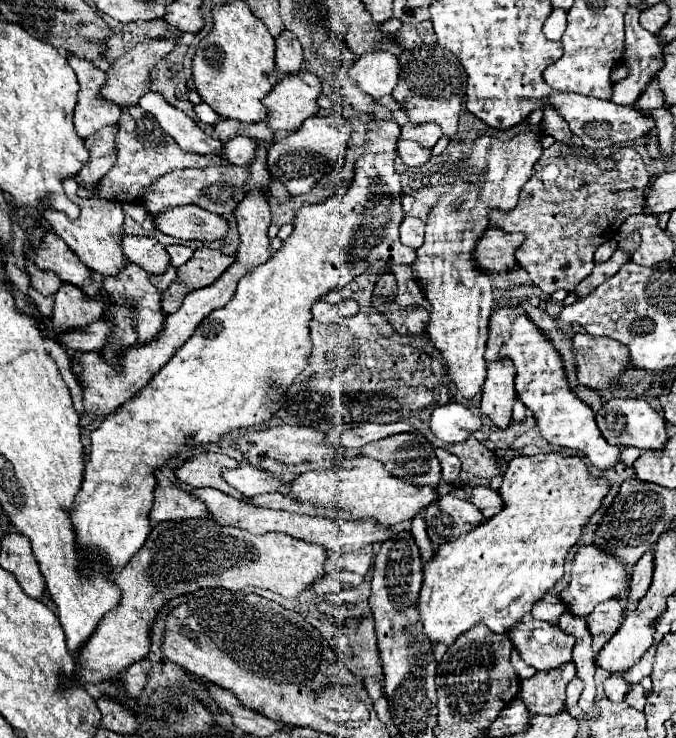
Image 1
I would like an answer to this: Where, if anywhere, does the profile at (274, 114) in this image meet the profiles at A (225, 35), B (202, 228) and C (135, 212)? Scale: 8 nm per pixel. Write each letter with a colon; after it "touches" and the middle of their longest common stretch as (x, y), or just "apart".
A: touches (265, 96)
B: apart
C: apart

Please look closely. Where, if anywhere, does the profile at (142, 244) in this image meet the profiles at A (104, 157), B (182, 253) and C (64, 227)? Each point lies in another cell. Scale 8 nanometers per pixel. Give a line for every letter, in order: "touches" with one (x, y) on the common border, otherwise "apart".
A: apart
B: touches (169, 256)
C: touches (122, 250)

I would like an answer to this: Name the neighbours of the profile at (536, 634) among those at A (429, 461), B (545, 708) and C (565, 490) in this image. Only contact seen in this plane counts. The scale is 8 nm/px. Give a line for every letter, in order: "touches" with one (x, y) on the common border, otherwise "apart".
A: apart
B: touches (555, 667)
C: touches (516, 624)

